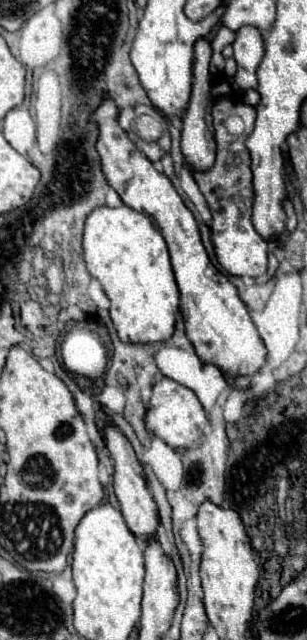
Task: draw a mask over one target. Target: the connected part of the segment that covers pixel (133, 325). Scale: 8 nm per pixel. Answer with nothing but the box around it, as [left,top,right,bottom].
[83,205,179,343]

